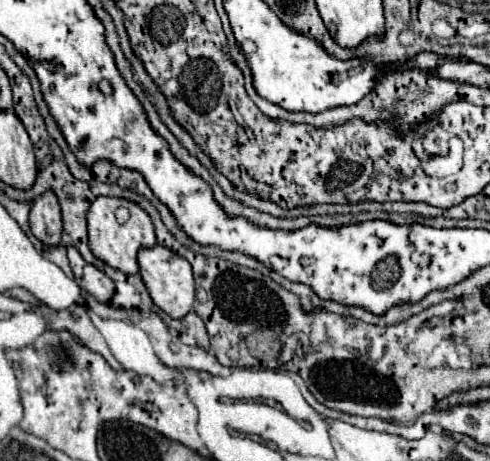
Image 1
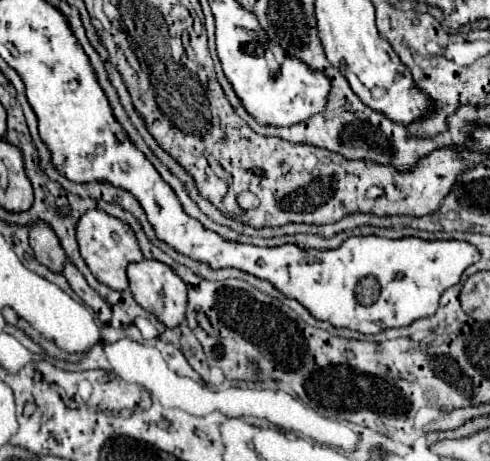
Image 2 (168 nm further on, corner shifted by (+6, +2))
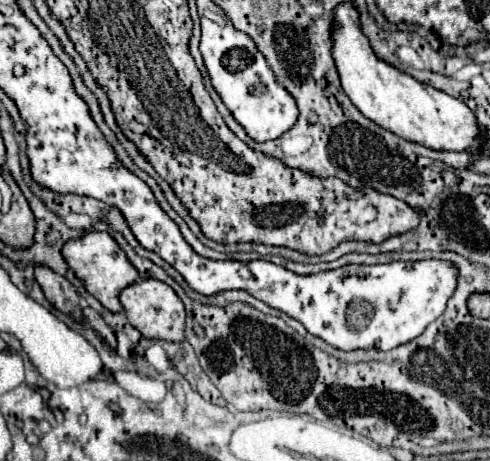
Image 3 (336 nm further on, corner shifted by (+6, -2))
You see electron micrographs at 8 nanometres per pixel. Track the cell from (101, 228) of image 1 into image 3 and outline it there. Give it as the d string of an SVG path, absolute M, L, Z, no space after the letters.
M86 232L80 240L68 240L62 248L62 256L66 264L72 268L78 280L82 280L84 288L110 312L122 312L122 304L118 300L120 292L138 280L136 268L128 262L126 254L118 248L106 232Z

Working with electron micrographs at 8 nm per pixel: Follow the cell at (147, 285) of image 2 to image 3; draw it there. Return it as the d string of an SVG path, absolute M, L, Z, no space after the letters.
M138 280L132 284L132 288L126 288L120 294L120 304L128 316L128 322L144 336L154 340L166 340L166 342L184 342L184 306L174 294L174 290L160 282L160 280Z

